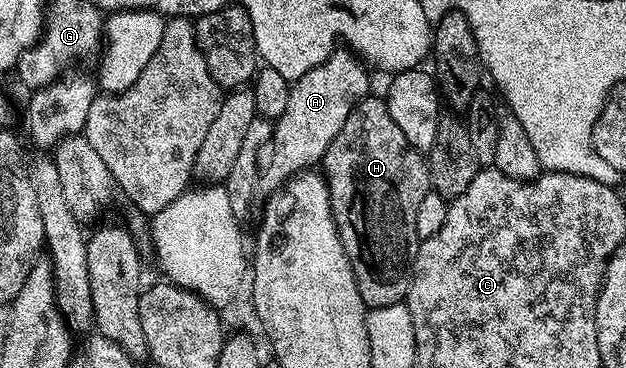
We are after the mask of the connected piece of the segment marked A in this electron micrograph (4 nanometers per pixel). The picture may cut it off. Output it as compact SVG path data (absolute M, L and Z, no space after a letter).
M339 47L320 65L296 79L289 91L285 115L281 115L273 125L275 154L262 170L262 188L274 191L288 177L310 170L322 162L329 143L333 143L337 131L345 127L349 111L353 111L355 104L372 92L370 75L368 66L350 48Z

